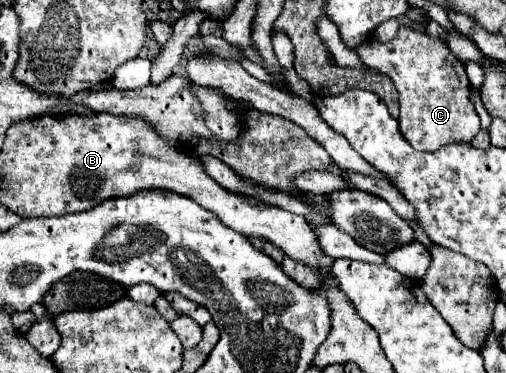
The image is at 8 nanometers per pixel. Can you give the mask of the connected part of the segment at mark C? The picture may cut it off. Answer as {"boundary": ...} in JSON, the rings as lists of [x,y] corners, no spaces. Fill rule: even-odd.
{"boundary":[[[400,26],[400,32],[390,42],[376,38],[366,40],[356,48],[360,60],[386,76],[392,78],[400,94],[400,130],[404,138],[416,150],[436,150],[444,144],[472,140],[480,132],[480,118],[470,102],[470,80],[464,64],[452,56],[450,48],[432,40],[420,32]]]}

